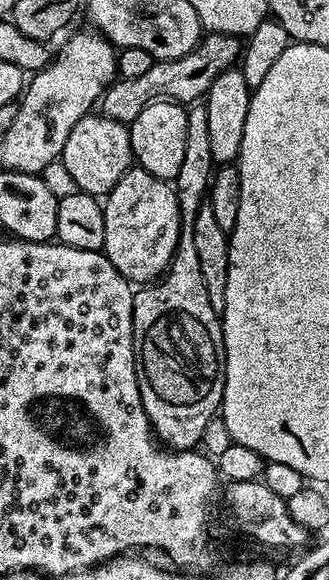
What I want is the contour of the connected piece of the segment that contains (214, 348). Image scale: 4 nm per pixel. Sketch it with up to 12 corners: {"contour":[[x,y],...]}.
{"contour":[[188,110],[180,239],[132,296],[153,435],[191,450],[224,400],[224,328],[194,248],[214,163]]}

